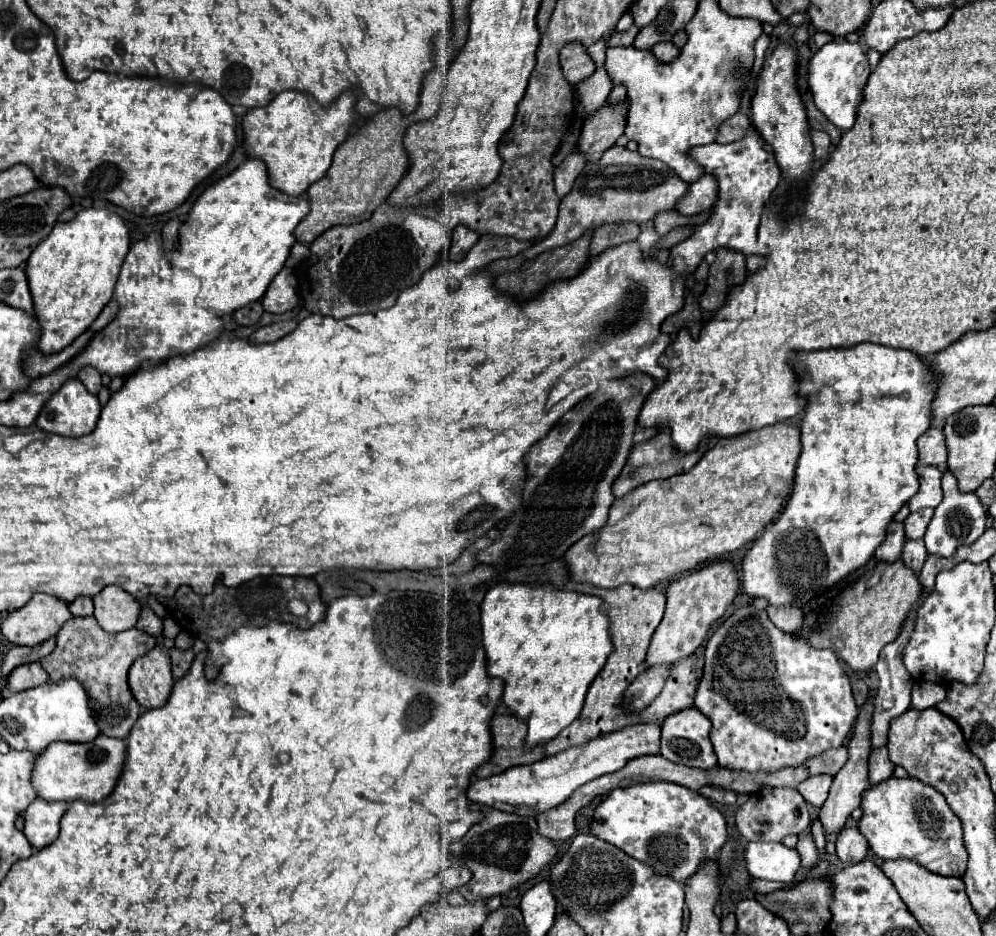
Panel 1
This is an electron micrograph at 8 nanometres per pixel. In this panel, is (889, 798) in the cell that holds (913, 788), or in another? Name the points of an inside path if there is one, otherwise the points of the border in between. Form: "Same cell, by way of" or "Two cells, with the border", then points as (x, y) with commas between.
Same cell, by way of (901, 792)

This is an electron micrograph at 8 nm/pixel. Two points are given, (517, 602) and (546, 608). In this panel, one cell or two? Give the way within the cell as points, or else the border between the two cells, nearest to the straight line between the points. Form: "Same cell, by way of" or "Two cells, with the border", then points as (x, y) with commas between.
Same cell, by way of (544, 591)

